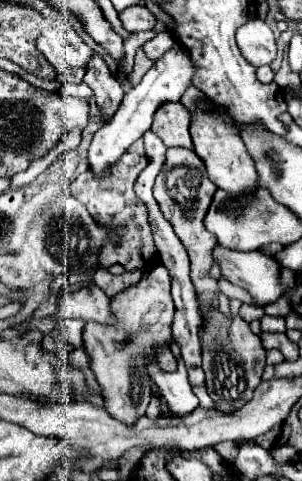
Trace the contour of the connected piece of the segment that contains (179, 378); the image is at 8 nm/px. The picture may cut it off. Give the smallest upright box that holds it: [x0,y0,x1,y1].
[148,358,198,416]

